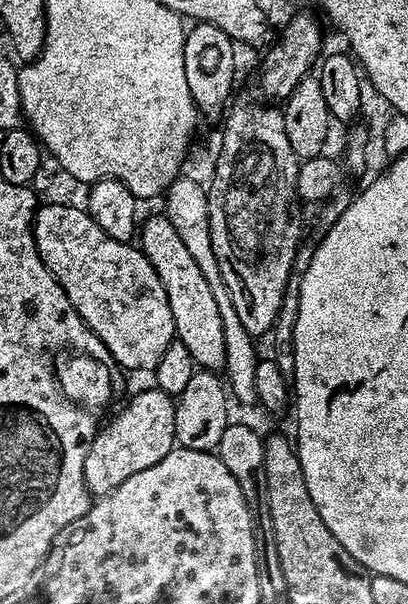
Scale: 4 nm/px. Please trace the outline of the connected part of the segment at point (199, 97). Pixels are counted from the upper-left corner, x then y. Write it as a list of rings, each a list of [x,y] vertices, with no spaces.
[[[209,23],[193,24],[184,36],[183,64],[186,72],[186,85],[191,99],[195,101],[197,112],[216,124],[221,120],[229,101],[236,73],[236,45],[229,36]]]

